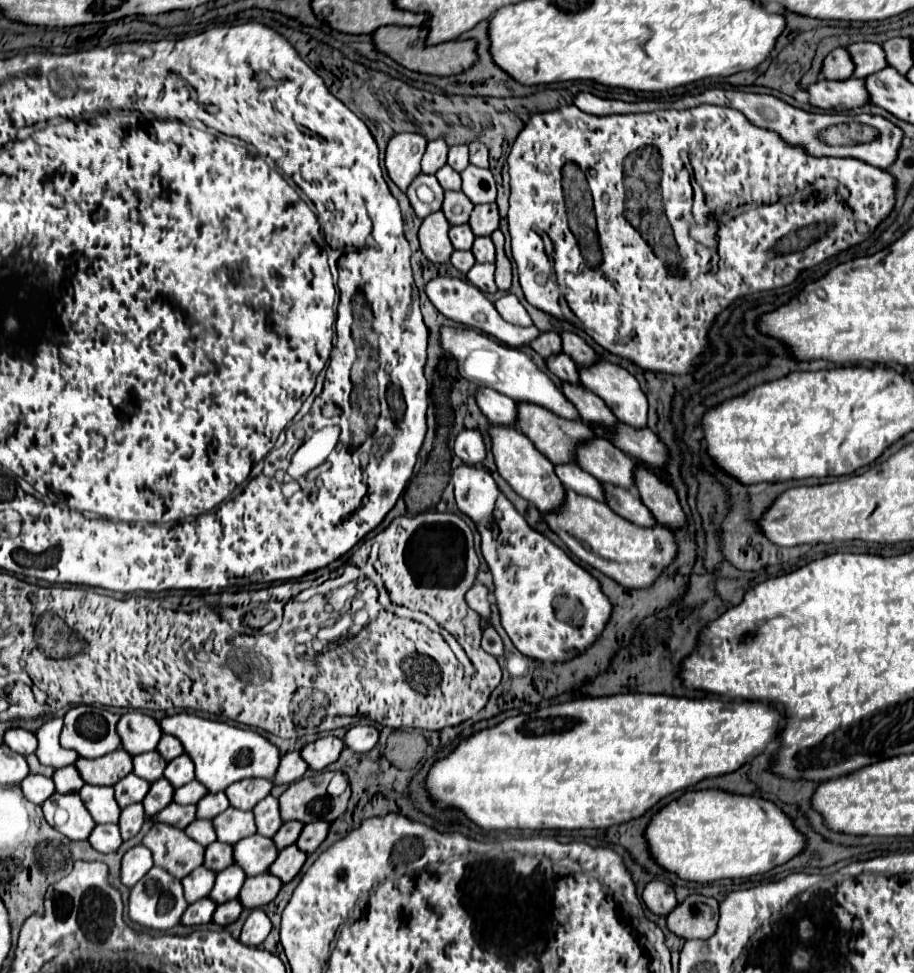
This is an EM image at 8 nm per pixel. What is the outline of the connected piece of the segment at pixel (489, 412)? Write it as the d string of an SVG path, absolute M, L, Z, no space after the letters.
M478 387L476 401L490 423L504 425L504 427L516 427L518 403L514 399L508 399L506 395L500 395L498 391L492 391L488 387Z

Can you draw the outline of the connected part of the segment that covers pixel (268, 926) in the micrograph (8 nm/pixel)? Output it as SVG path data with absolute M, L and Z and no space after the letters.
M254 909L246 923L244 923L244 929L242 929L242 935L240 935L240 941L244 945L250 945L250 947L258 947L266 941L266 937L270 935L272 931L272 921L268 919L268 915L262 911L262 909Z

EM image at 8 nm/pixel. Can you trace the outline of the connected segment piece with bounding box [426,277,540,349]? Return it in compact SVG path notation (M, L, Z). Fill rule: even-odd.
M436 277L426 285L426 293L428 293L430 301L434 303L434 307L442 315L446 315L448 319L452 319L456 323L462 323L466 327L474 327L474 329L478 329L486 335L492 335L508 347L518 349L522 345L530 345L532 339L536 339L540 335L540 331L534 325L524 329L524 327L516 327L516 325L510 325L508 321L504 321L500 317L500 313L496 311L496 307L482 295L482 291L468 281L462 281L462 279L456 279L456 277Z

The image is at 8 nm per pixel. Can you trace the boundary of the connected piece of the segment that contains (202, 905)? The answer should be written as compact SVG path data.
M202 899L196 901L194 905L188 907L188 911L182 915L182 923L184 925L206 925L212 921L212 915L216 911L216 903L212 903L212 899Z

